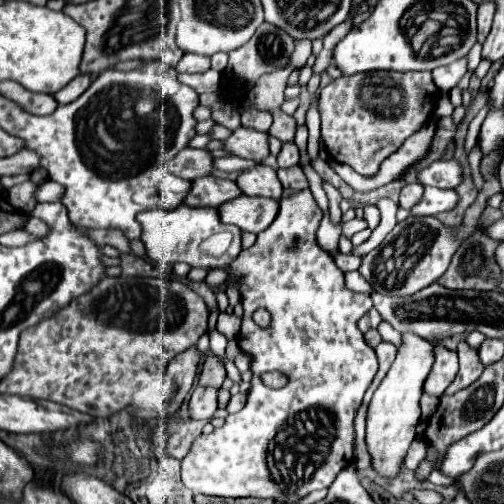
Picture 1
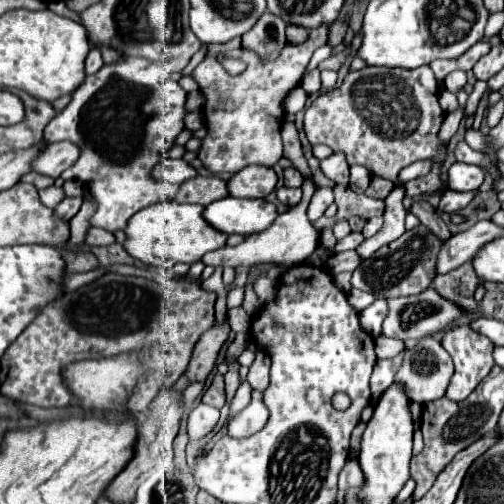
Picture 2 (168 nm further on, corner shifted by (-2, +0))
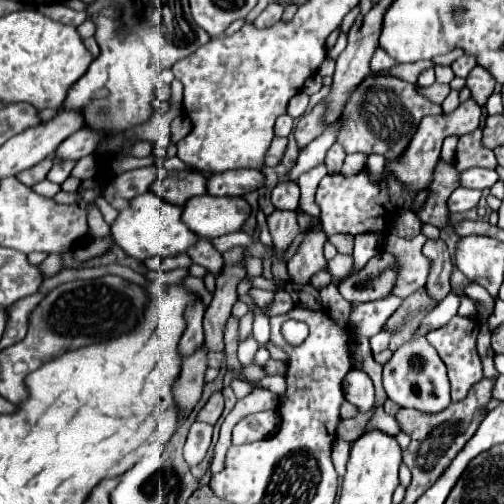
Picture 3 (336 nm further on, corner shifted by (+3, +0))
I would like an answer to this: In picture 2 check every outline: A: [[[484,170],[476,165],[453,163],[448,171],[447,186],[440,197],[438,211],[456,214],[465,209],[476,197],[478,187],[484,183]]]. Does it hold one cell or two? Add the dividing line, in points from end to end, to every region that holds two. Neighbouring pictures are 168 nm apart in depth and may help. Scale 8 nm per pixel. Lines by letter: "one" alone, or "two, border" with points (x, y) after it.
A: two, border (446, 187), (461, 191), (475, 191)

